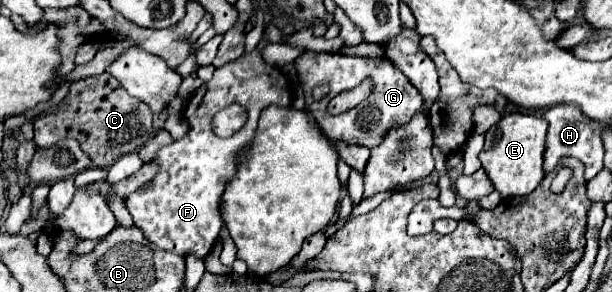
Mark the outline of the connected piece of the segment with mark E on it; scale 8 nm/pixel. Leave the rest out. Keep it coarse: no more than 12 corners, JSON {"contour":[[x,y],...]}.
{"contour":[[503,115],[479,155],[503,197],[543,181],[547,121]]}

